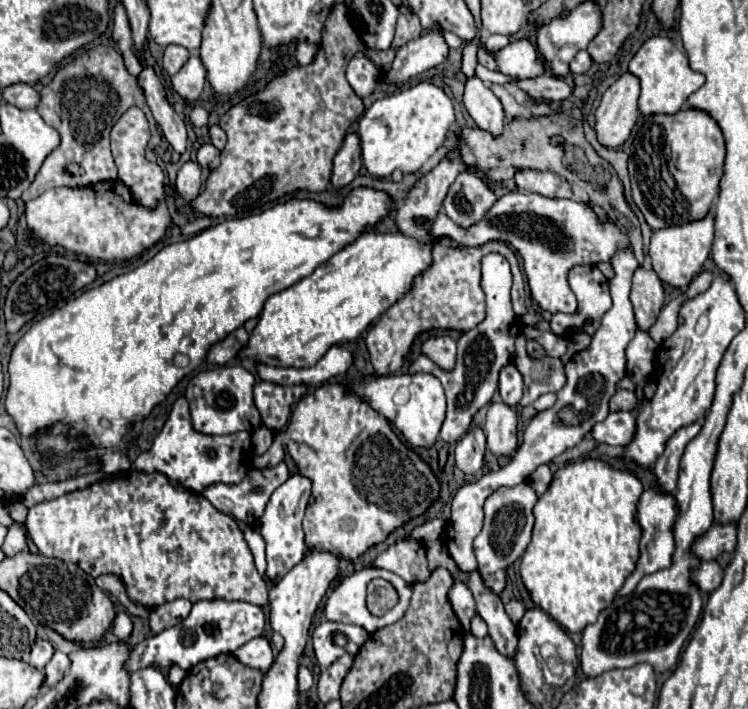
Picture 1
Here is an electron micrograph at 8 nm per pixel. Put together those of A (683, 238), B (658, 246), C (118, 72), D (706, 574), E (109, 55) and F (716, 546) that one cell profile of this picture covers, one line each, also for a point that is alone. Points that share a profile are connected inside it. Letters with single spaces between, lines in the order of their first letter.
A B
C E
D
F

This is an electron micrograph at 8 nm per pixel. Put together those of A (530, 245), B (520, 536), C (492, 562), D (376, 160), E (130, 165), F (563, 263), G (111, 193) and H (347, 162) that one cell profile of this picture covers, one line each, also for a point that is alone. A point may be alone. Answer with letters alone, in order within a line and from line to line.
A F
B C
D
E
G
H

